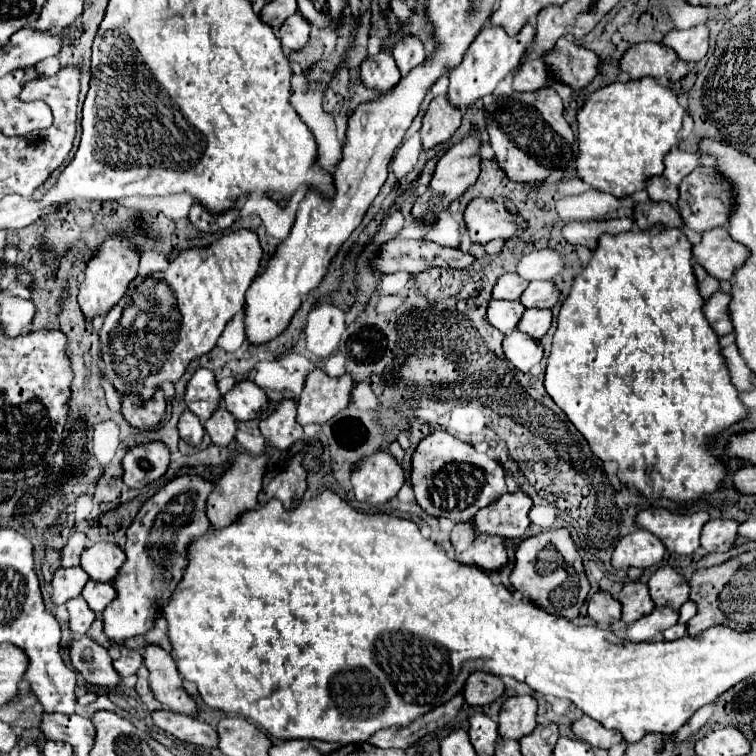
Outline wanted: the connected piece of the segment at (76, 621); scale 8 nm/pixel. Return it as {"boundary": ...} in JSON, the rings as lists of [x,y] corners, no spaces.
{"boundary":[[[77,596],[73,600],[67,602],[67,610],[71,614],[69,618],[69,628],[75,632],[75,634],[85,634],[89,630],[89,626],[93,624],[95,620],[95,612],[87,606],[87,602],[83,602],[83,596]]]}

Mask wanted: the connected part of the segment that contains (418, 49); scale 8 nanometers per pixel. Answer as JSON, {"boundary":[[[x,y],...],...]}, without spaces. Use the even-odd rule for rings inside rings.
{"boundary":[[[417,36],[401,38],[393,48],[393,56],[401,70],[401,76],[407,76],[413,68],[417,68],[425,62],[425,50]]]}

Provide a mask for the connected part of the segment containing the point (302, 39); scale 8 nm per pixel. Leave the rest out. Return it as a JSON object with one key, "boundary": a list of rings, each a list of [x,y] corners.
{"boundary":[[[293,14],[285,20],[285,24],[281,26],[281,44],[287,50],[301,50],[311,34],[311,26],[309,22],[305,22],[305,18],[301,18],[301,14]]]}

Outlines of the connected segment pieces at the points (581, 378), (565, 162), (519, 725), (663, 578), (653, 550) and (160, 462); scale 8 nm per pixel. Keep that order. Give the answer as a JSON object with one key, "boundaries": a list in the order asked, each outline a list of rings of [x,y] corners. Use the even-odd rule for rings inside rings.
{"boundaries":[[[[655,226],[651,232],[631,230],[631,232],[623,232],[623,234],[615,234],[615,236],[613,234],[603,234],[599,238],[599,246],[593,252],[591,262],[575,278],[571,294],[567,296],[567,300],[561,306],[561,312],[559,312],[559,318],[557,318],[557,332],[553,336],[553,350],[551,350],[551,356],[547,360],[547,374],[545,374],[547,394],[567,414],[571,424],[583,434],[583,438],[589,442],[591,452],[599,460],[615,462],[619,466],[617,476],[619,476],[621,484],[639,492],[645,498],[669,498],[681,508],[689,508],[693,502],[701,500],[705,494],[715,492],[723,484],[727,468],[711,452],[711,444],[715,442],[715,438],[723,430],[727,430],[735,422],[741,422],[743,418],[747,418],[747,408],[741,402],[739,392],[731,382],[727,362],[721,356],[719,336],[711,330],[709,322],[703,316],[705,298],[699,294],[691,260],[693,260],[691,244],[685,238],[683,230],[677,230],[677,228]]],[[[541,90],[541,94],[513,92],[511,96],[499,96],[495,104],[485,108],[485,114],[489,122],[491,148],[495,150],[499,168],[509,176],[509,180],[543,186],[549,178],[549,170],[565,170],[575,162],[575,134],[563,118],[563,102],[555,90]]],[[[511,696],[499,712],[499,736],[521,740],[537,728],[537,702],[533,696]]],[[[659,568],[647,586],[655,608],[671,608],[679,612],[681,606],[689,600],[689,584],[675,568]]],[[[635,530],[619,540],[617,548],[611,556],[611,566],[617,570],[627,570],[631,566],[635,568],[651,568],[659,566],[665,556],[665,546],[661,546],[661,540],[647,530]]],[[[149,442],[131,448],[123,458],[123,482],[129,488],[143,488],[161,478],[169,468],[169,448],[163,442]]]]}

